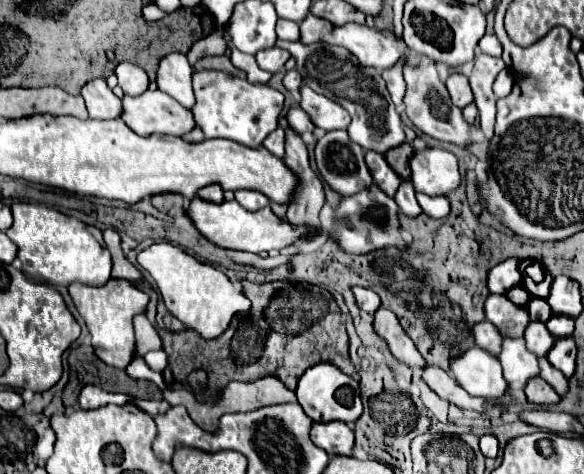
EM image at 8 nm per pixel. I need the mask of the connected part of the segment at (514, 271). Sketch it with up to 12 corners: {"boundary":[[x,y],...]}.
{"boundary":[[519,261],[495,265],[489,271],[489,293],[501,295],[519,285]]}

